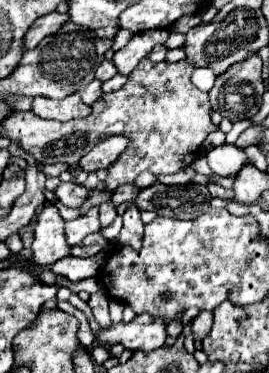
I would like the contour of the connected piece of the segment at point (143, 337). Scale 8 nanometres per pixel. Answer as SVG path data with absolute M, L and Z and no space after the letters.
M148 313L138 315L132 323L114 323L110 329L100 331L96 341L104 345L116 345L122 343L126 349L136 351L152 351L164 345L168 333L166 333L166 321L164 317L152 317Z

